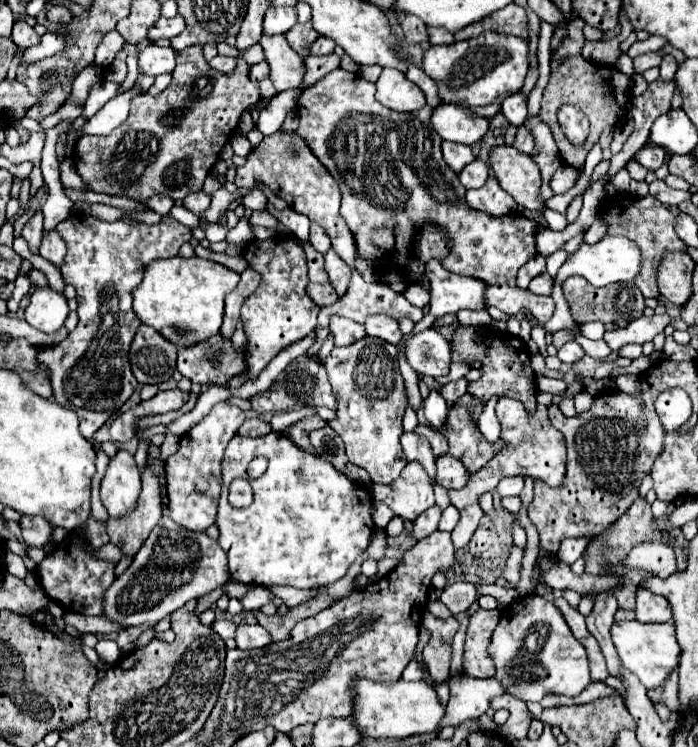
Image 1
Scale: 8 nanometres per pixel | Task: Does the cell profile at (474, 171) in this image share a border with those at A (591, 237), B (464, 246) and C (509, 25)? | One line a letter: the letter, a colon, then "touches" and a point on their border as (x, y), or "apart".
A: apart
B: touches (460, 182)
C: apart

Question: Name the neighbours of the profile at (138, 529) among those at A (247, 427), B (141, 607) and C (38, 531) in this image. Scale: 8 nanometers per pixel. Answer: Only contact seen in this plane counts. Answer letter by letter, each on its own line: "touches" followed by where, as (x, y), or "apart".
A: apart
B: touches (149, 535)
C: apart

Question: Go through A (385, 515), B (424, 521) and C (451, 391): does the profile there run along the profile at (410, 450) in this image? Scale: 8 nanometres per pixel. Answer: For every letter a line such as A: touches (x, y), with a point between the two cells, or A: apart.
A: apart
B: apart
C: apart

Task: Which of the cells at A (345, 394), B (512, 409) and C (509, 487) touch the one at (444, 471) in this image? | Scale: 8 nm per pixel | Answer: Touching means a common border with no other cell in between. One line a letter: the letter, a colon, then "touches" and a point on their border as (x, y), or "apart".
A: apart
B: touches (463, 487)
C: apart

